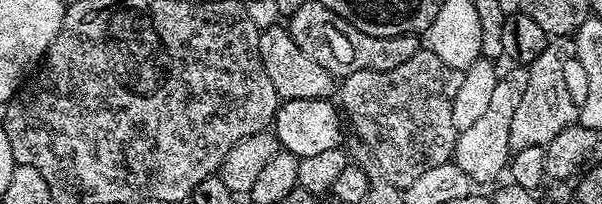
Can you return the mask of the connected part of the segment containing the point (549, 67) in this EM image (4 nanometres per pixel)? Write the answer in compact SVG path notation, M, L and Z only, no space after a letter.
M557 37L552 41L546 42L545 48L535 57L535 61L528 64L527 89L515 109L515 117L511 117L509 146L513 151L527 149L528 147L545 147L555 137L559 137L559 133L563 133L563 129L572 127L578 122L579 103L576 98L573 100L573 95L569 92L569 83L565 80L565 62L571 59L574 51L574 44L568 38Z

